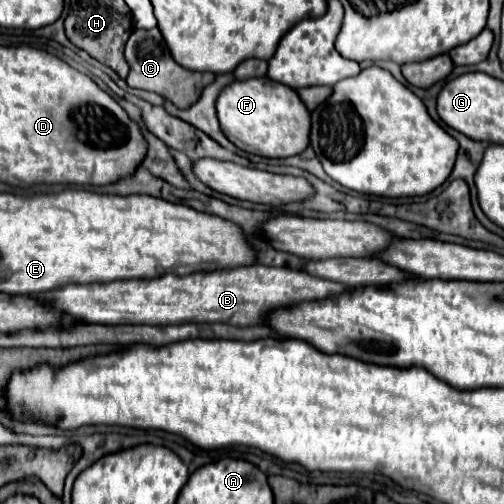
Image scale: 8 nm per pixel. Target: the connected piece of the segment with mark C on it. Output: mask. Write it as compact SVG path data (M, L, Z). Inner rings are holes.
M158 27L148 29L148 31L146 29L134 29L130 39L126 41L124 57L130 65L130 73L128 73L128 79L126 79L126 83L130 87L154 91L154 93L162 95L164 99L172 101L180 109L188 109L190 105L194 105L198 101L198 97L202 95L202 89L214 81L212 73L192 73L192 71L180 67L172 59Z

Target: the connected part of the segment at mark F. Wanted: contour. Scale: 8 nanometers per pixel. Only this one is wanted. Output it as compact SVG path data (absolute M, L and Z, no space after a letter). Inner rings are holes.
M268 77L232 81L218 95L216 111L224 135L246 153L268 159L284 159L300 155L308 147L310 111L292 87L274 83Z

